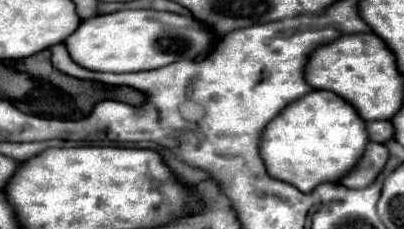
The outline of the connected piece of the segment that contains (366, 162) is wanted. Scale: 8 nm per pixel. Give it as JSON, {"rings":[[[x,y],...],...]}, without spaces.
{"rings":[[[370,142],[360,162],[340,180],[340,184],[348,188],[366,188],[380,174],[386,160],[388,160],[388,150],[384,146],[376,146],[374,142]]]}

